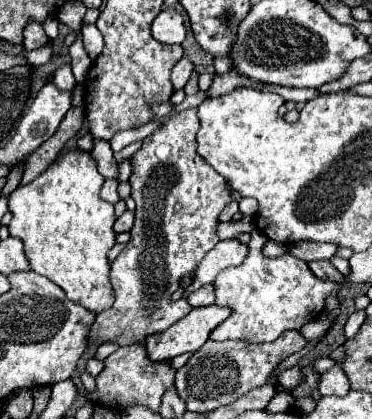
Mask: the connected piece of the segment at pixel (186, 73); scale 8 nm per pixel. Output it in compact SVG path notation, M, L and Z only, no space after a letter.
M182 57L182 59L176 63L176 67L172 69L172 83L174 83L176 89L180 89L180 87L186 85L192 69L194 69L194 65L192 65L186 57Z

